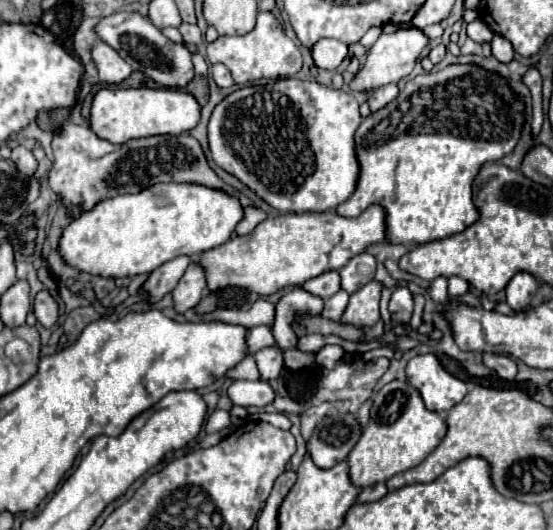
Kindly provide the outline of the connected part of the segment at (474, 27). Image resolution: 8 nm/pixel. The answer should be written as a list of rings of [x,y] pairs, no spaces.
[[[477,17],[475,21],[471,21],[471,23],[467,23],[467,35],[473,39],[473,41],[477,41],[477,43],[485,43],[485,41],[491,41],[493,39],[493,31]]]

